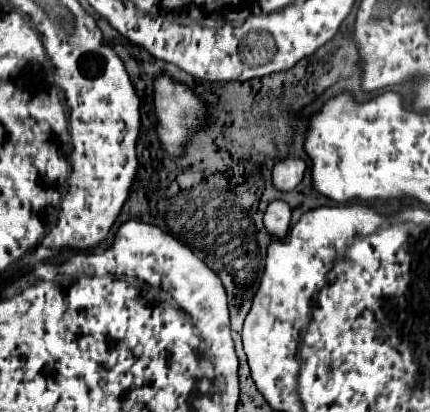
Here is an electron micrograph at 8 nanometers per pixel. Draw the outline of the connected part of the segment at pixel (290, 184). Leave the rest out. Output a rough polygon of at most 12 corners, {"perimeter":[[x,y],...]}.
{"perimeter":[[285,158],[273,168],[273,186],[293,190],[303,180],[307,164]]}

